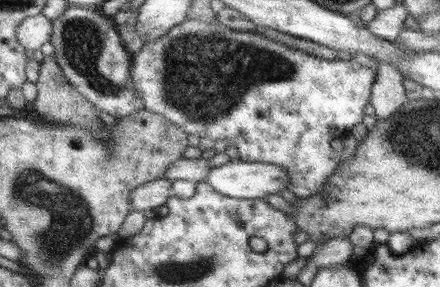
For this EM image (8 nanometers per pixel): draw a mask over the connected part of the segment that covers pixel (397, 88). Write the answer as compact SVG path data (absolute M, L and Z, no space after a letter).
M389 62L379 64L368 99L376 119L391 117L409 99L403 89L403 79Z

